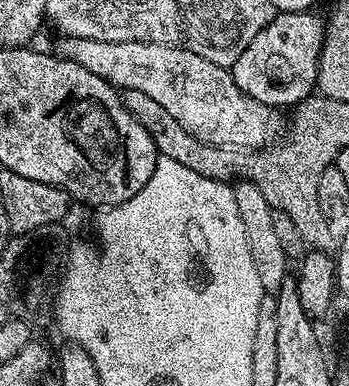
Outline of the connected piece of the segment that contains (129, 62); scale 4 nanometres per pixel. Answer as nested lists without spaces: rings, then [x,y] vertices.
[[[59,38],[57,54],[63,59],[70,59],[73,63],[79,63],[88,73],[96,73],[96,77],[105,79],[107,83],[119,89],[140,89],[140,93],[148,93],[152,101],[168,109],[180,125],[192,137],[196,137],[205,143],[211,143],[213,147],[223,149],[262,149],[266,143],[278,131],[279,112],[275,108],[264,105],[252,97],[243,93],[233,74],[227,68],[216,65],[204,57],[200,57],[191,51],[184,51],[180,47],[164,45],[163,43],[141,43],[140,41],[96,41],[95,39]]]

